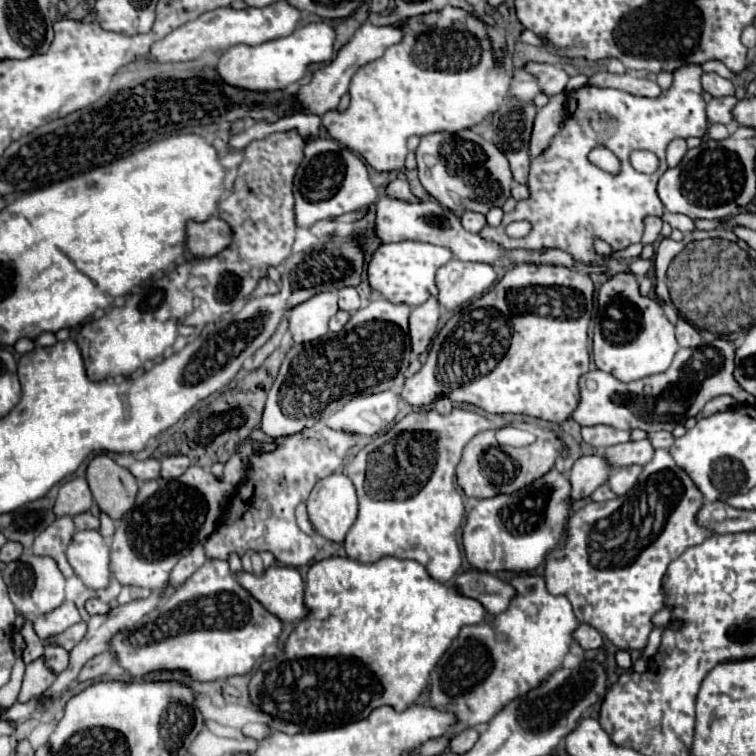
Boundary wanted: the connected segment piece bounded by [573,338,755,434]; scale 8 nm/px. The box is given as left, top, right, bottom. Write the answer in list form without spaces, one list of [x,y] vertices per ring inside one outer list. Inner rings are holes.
[[[715,338],[713,342],[701,344],[697,348],[679,348],[671,366],[655,376],[647,376],[635,382],[619,382],[613,374],[603,370],[591,370],[581,376],[581,400],[573,412],[573,420],[581,426],[607,424],[619,430],[645,430],[647,434],[659,430],[673,430],[683,424],[689,416],[697,416],[705,402],[711,398],[729,394],[741,404],[755,404],[755,396],[739,390],[735,382],[735,344],[725,338]]]

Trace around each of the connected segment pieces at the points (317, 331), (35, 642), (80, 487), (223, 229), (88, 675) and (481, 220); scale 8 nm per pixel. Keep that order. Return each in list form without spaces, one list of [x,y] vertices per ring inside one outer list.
[[[321,292],[289,312],[289,332],[295,342],[317,340],[327,334],[327,324],[337,312],[337,296]]]
[[[23,616],[25,618],[25,624],[23,624],[23,628],[21,628],[21,634],[23,634],[23,638],[25,638],[25,642],[27,642],[27,648],[25,648],[25,652],[23,652],[23,660],[25,660],[25,664],[29,664],[29,662],[33,662],[35,658],[41,658],[43,656],[43,642],[37,638],[37,634],[33,632],[33,626],[31,626],[31,618],[27,618],[27,616]]]
[[[73,478],[59,488],[53,510],[57,516],[75,516],[75,514],[87,512],[91,508],[91,504],[93,504],[93,496],[87,486],[87,480]]]
[[[211,216],[205,222],[187,222],[185,246],[193,256],[215,256],[229,242],[231,230],[219,216]]]
[[[103,652],[103,654],[91,658],[91,660],[83,666],[83,670],[79,672],[77,682],[85,682],[85,680],[93,680],[93,678],[101,678],[101,676],[109,670],[109,666],[111,666],[113,662],[115,662],[115,658],[113,658],[111,652]]]
[[[463,212],[461,224],[467,232],[479,232],[485,226],[485,216],[477,214],[477,212]]]

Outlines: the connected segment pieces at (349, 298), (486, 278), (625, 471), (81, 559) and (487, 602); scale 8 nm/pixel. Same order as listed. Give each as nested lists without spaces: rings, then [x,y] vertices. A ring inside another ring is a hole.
[[[341,288],[339,290],[339,308],[345,310],[345,312],[355,312],[359,310],[361,306],[361,300],[359,300],[359,294],[355,288]]]
[[[451,260],[437,270],[437,302],[445,310],[453,310],[473,296],[485,294],[497,280],[497,274],[491,264],[483,262],[461,262]]]
[[[639,466],[617,468],[617,470],[611,472],[607,484],[609,484],[609,488],[611,488],[617,496],[621,496],[621,494],[625,494],[625,492],[631,490],[631,486],[635,484],[635,480],[637,480],[639,474],[641,474],[641,468],[639,468]]]
[[[97,530],[75,532],[67,548],[67,560],[87,588],[99,590],[109,586],[109,546]]]
[[[479,570],[459,574],[453,586],[459,590],[459,594],[481,602],[489,614],[503,612],[515,594],[515,590],[499,576]]]

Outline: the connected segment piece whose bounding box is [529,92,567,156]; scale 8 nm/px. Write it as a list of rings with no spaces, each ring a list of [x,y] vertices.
[[[559,92],[549,98],[547,106],[537,110],[529,142],[531,156],[537,156],[547,148],[549,140],[559,132],[565,118],[567,118],[567,96],[565,92]]]

